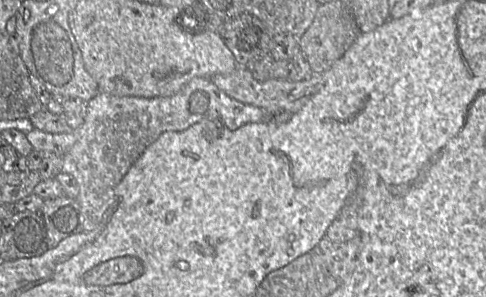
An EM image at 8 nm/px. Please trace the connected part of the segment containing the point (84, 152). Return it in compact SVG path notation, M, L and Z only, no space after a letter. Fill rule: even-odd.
M203 77L192 78L179 92L167 97L114 96L99 92L87 102L87 112L83 124L77 130L72 130L77 133L77 141L70 151L62 157L62 172L72 175L79 187L76 202L82 218L82 231L90 232L99 225L114 199L116 186L138 157L163 132L181 132L203 119L214 123L221 123L227 129L234 131L248 123L266 121L268 115L267 112L258 107L243 104L229 97L210 78Z

